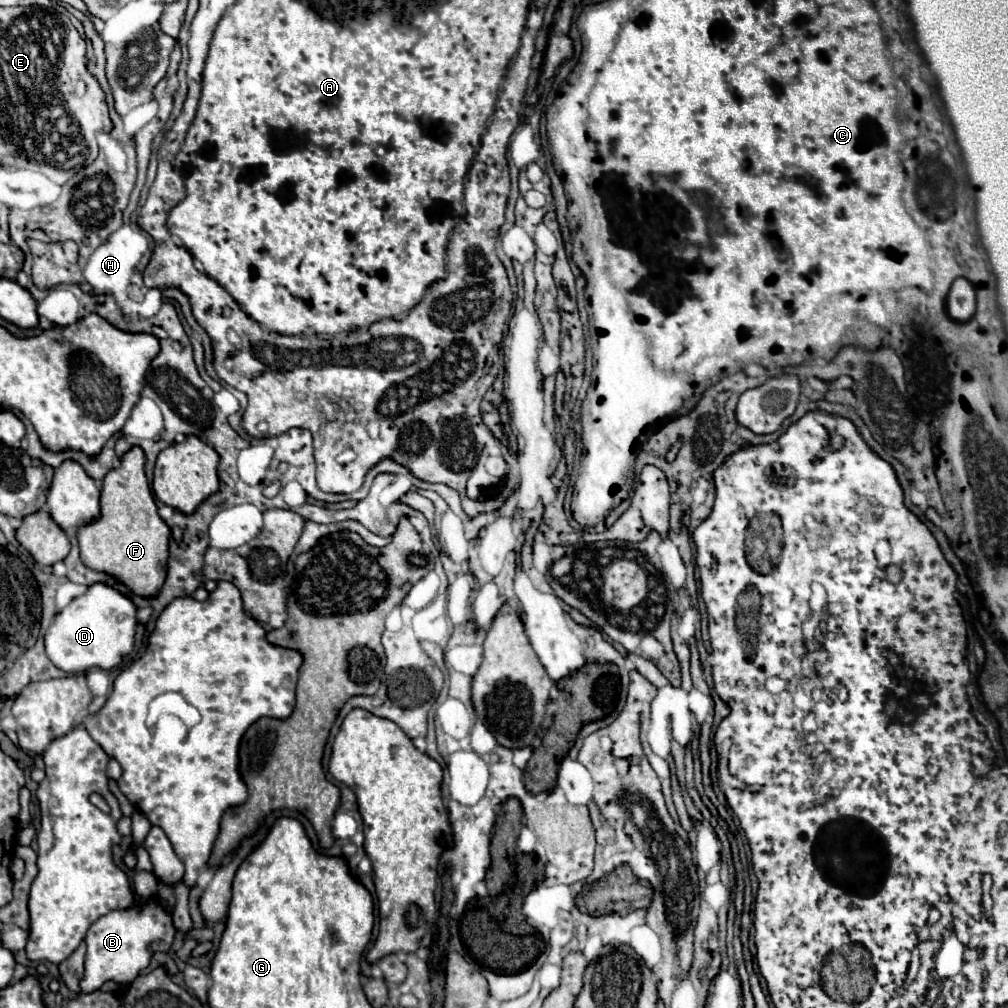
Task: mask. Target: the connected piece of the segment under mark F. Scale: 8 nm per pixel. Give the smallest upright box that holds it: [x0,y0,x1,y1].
[78,446,170,596]

